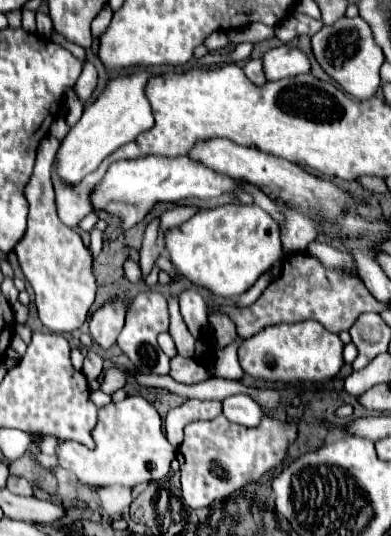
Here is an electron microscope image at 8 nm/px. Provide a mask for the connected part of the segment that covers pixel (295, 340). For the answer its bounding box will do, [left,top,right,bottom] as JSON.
[239,321,343,383]

